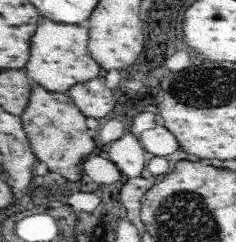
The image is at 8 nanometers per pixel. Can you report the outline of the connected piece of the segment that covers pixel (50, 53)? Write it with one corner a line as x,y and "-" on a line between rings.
40,17
33,37
29,39
29,59
24,69
33,84
43,85
44,89
68,93
75,83
85,83
101,75
101,67
88,50
87,25
71,25

